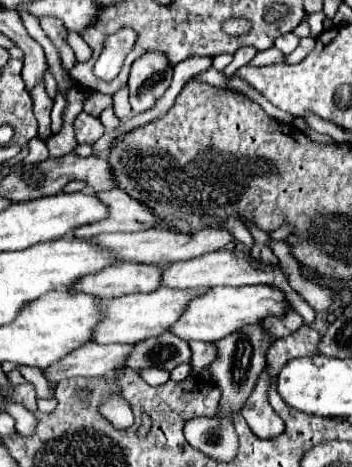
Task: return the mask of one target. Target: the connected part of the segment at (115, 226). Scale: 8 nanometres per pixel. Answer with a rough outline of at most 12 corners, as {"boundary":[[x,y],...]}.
{"boundary":[[123,189],[97,195],[109,205],[105,221],[75,229],[91,239],[159,225],[155,213]]}

